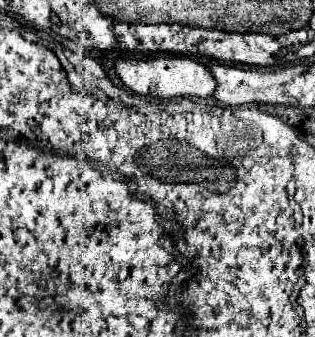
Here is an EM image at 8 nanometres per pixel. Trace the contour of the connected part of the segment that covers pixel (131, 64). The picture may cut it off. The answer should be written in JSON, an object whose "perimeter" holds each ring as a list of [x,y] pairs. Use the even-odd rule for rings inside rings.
{"perimeter":[[[183,55],[155,57],[155,59],[117,59],[115,71],[121,81],[137,95],[153,93],[155,97],[211,97],[215,91],[215,79],[197,61]]]}

